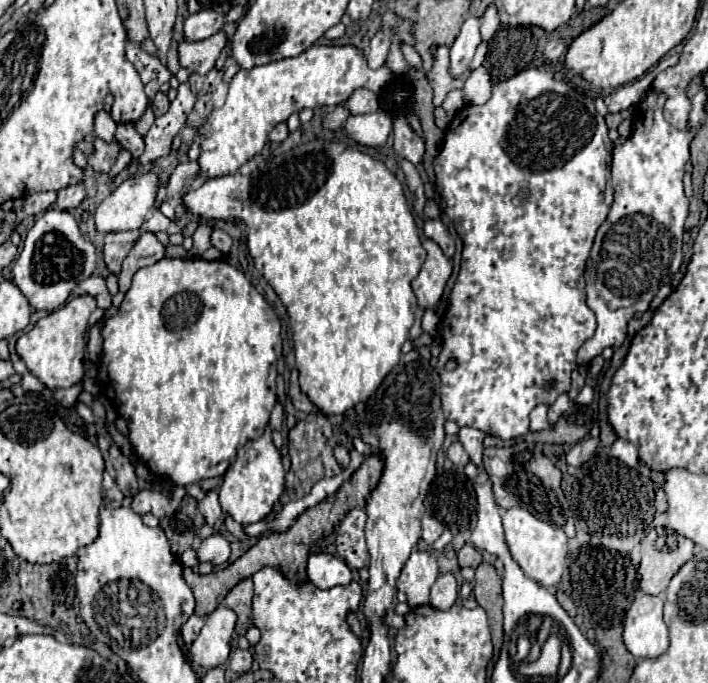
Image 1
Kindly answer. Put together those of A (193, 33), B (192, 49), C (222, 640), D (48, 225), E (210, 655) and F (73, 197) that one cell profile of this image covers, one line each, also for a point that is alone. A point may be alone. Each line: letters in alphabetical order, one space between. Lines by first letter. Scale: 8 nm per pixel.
A
B
C E
D
F

